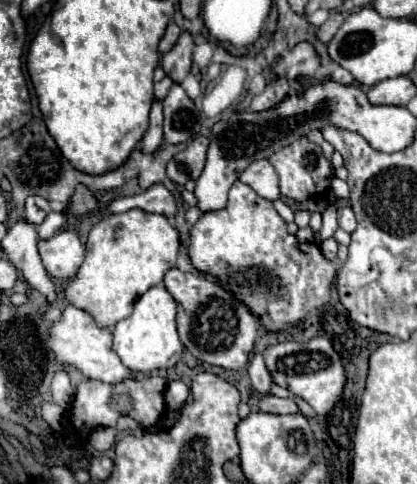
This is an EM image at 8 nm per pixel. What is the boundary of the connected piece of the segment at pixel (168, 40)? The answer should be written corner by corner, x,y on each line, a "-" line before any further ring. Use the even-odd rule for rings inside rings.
170,21
166,33
164,33
162,41
160,41
160,53
166,53
168,49
172,49
172,45
174,45
176,39
178,39
178,35
180,35
180,27
178,27
174,21

